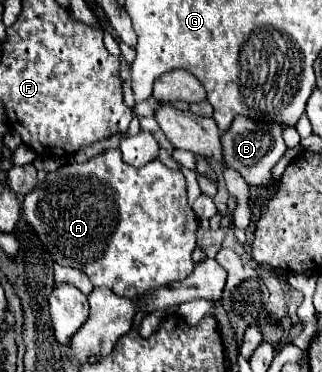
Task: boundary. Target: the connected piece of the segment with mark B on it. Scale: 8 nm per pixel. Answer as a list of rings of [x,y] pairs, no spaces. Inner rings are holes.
[[[237,117],[237,121],[233,121],[231,129],[225,135],[221,135],[225,165],[239,171],[249,187],[259,187],[259,189],[271,187],[275,183],[271,169],[277,165],[277,161],[281,161],[281,157],[287,151],[281,133],[283,133],[281,125],[273,125],[273,129],[271,129],[271,125],[261,125],[257,121]]]

